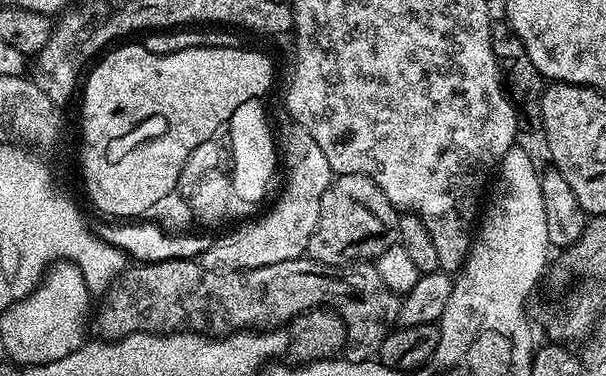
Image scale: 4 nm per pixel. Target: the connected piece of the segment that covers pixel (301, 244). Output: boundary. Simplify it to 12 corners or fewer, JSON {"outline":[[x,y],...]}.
{"outline":[[304,127],[278,139],[288,180],[265,215],[209,242],[211,271],[307,252],[334,172]]}

